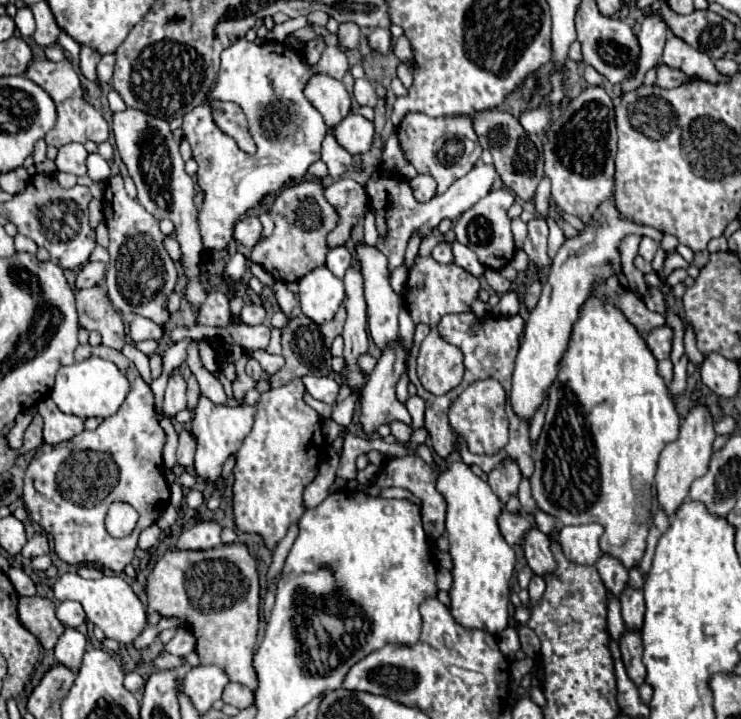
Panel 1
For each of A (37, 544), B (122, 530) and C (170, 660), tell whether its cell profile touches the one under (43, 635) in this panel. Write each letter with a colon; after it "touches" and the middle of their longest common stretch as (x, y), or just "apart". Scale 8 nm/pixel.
A: apart
B: apart
C: apart

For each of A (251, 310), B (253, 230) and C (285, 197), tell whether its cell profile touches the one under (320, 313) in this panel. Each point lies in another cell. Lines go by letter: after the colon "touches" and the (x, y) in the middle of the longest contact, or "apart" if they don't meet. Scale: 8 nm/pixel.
A: apart
B: apart
C: touches (310, 271)

